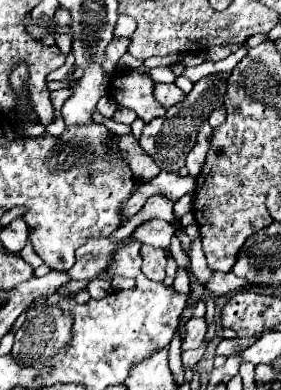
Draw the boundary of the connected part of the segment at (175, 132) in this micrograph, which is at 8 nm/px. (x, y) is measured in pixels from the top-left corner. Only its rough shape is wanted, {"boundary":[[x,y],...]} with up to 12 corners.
{"boundary":[[206,75],[144,127],[140,145],[178,171],[200,127],[224,107],[226,79]]}

